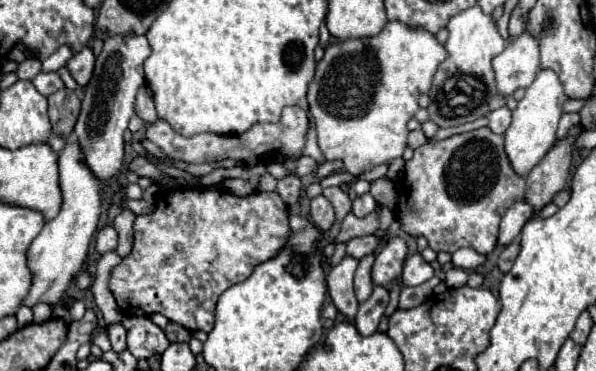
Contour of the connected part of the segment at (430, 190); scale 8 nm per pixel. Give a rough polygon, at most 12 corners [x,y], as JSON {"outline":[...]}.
{"outline":[[504,138],[414,150],[396,220],[434,252],[490,254],[524,194]]}

